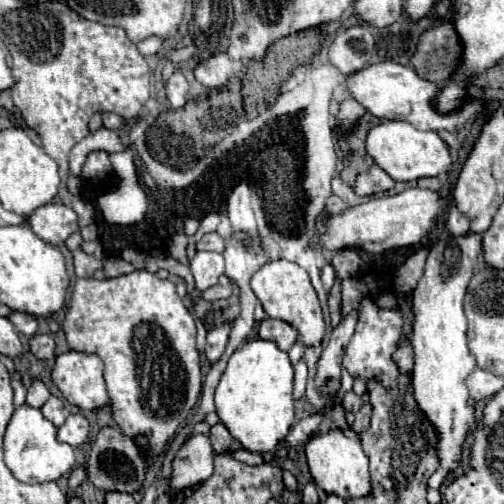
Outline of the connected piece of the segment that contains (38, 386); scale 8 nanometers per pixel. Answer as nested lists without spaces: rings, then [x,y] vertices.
[[[32,381],[32,385],[28,387],[28,393],[26,393],[26,405],[40,409],[48,397],[50,397],[50,391],[46,389],[46,385],[42,381]]]

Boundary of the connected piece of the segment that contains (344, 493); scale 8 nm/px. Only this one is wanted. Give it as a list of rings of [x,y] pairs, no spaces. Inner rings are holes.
[[[332,427],[328,431],[320,431],[320,429],[314,431],[304,445],[304,455],[316,487],[324,489],[326,493],[334,493],[342,499],[362,497],[370,493],[368,457],[364,455],[360,441],[346,437],[338,427]]]

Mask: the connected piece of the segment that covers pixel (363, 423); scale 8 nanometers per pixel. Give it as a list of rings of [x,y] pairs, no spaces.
[[[364,395],[362,399],[364,399],[364,405],[362,405],[362,409],[356,413],[356,421],[354,421],[354,425],[352,425],[356,433],[362,433],[362,431],[366,431],[366,429],[370,427],[372,409],[370,409],[370,403],[368,403],[368,395]]]

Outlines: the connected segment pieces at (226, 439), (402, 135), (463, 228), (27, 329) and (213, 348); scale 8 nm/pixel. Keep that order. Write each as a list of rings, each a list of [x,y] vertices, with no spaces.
[[[216,423],[212,429],[210,429],[210,435],[208,435],[212,447],[216,453],[222,453],[222,451],[228,451],[230,445],[232,445],[232,435],[228,433],[228,429],[222,425],[222,423]]]
[[[380,121],[374,125],[366,137],[366,151],[394,181],[436,177],[452,163],[448,145],[434,131],[418,131],[406,121]]]
[[[456,205],[448,213],[446,231],[450,231],[452,235],[466,235],[466,233],[470,233],[470,219],[464,213],[460,213],[456,209]]]
[[[10,313],[8,319],[10,319],[10,323],[12,323],[20,333],[24,333],[26,337],[32,337],[32,335],[38,331],[38,321],[36,321],[36,317],[30,317],[30,315],[26,315],[26,313]]]
[[[224,323],[220,327],[214,327],[208,331],[206,335],[206,357],[210,363],[218,361],[218,357],[224,353],[226,343],[228,343],[228,333],[230,333],[230,325]]]

